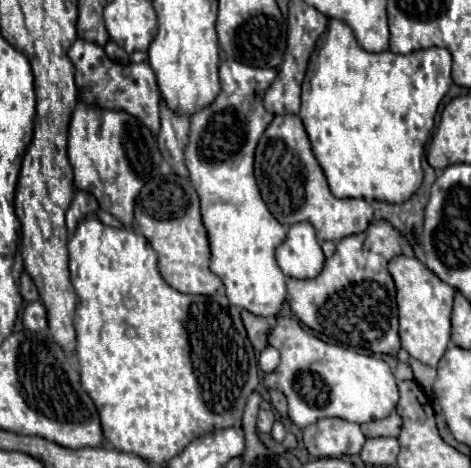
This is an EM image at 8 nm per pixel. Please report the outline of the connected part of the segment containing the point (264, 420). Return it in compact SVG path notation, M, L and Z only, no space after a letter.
M260 410L258 412L258 430L260 432L270 432L274 420L276 420L276 416L274 416L272 410Z

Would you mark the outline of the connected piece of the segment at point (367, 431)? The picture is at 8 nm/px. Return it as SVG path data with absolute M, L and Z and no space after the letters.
M392 412L390 416L374 422L362 424L362 432L366 438L376 438L376 436L398 436L402 430L402 418Z

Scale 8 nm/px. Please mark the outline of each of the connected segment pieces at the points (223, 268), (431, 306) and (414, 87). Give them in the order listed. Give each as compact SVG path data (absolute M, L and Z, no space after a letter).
M224 60L220 64L222 90L210 106L190 116L190 136L188 136L188 146L184 148L184 164L190 172L190 182L200 196L202 220L210 236L210 248L212 248L210 270L222 278L228 300L234 306L244 308L256 316L276 316L286 300L286 278L274 258L276 248L286 238L286 226L282 226L270 214L258 192L254 178L254 150L258 146L260 136L274 118L264 110L262 98L268 86L274 82L276 74L278 70L274 68L254 68L240 64L236 60Z
M396 256L388 262L388 272L396 284L396 302L400 318L400 340L408 354L428 366L436 366L450 342L450 314L454 288L442 282L416 256Z
M334 18L329 19L320 41L322 45L308 64L314 74L308 86L310 96L301 98L299 117L332 194L336 198L364 198L390 204L406 202L422 184L420 162L432 133L438 104L452 84L452 55L446 48L428 48L410 54L394 54L390 50L372 54L358 46L346 22Z

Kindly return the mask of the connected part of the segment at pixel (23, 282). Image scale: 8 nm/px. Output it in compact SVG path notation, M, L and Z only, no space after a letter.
M22 274L22 278L20 278L20 294L22 294L22 298L24 298L26 302L38 300L38 290L36 290L34 282L32 282L26 274Z

